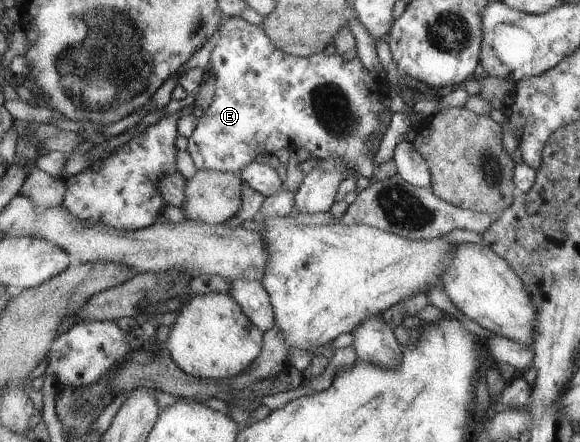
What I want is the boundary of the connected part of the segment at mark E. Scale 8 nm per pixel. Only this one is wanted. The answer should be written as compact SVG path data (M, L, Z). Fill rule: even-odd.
M230 17L219 30L219 39L211 51L209 71L215 76L215 95L196 128L186 138L187 151L197 170L217 170L238 173L256 159L258 154L273 154L286 148L295 152L306 148L313 158L322 161L340 159L354 171L355 176L376 176L374 155L381 143L381 114L388 110L382 106L384 94L372 90L373 74L364 68L360 59L342 58L322 51L309 57L297 57L280 50L261 25L253 25L242 17Z

